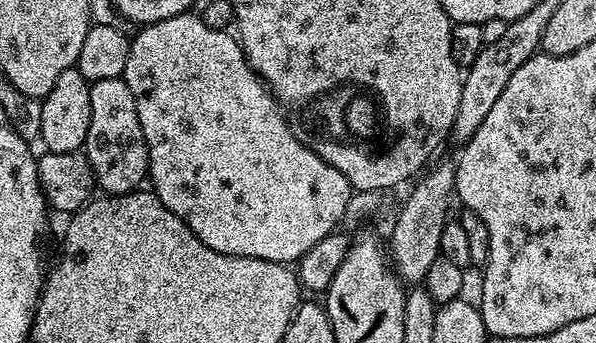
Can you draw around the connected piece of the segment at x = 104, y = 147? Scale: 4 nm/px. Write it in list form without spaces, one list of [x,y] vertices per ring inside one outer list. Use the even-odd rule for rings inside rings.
[[[123,78],[98,80],[91,87],[90,132],[86,132],[82,153],[88,159],[95,185],[101,186],[105,195],[133,193],[139,187],[136,185],[148,178],[148,149],[142,124],[138,124],[136,97]]]

